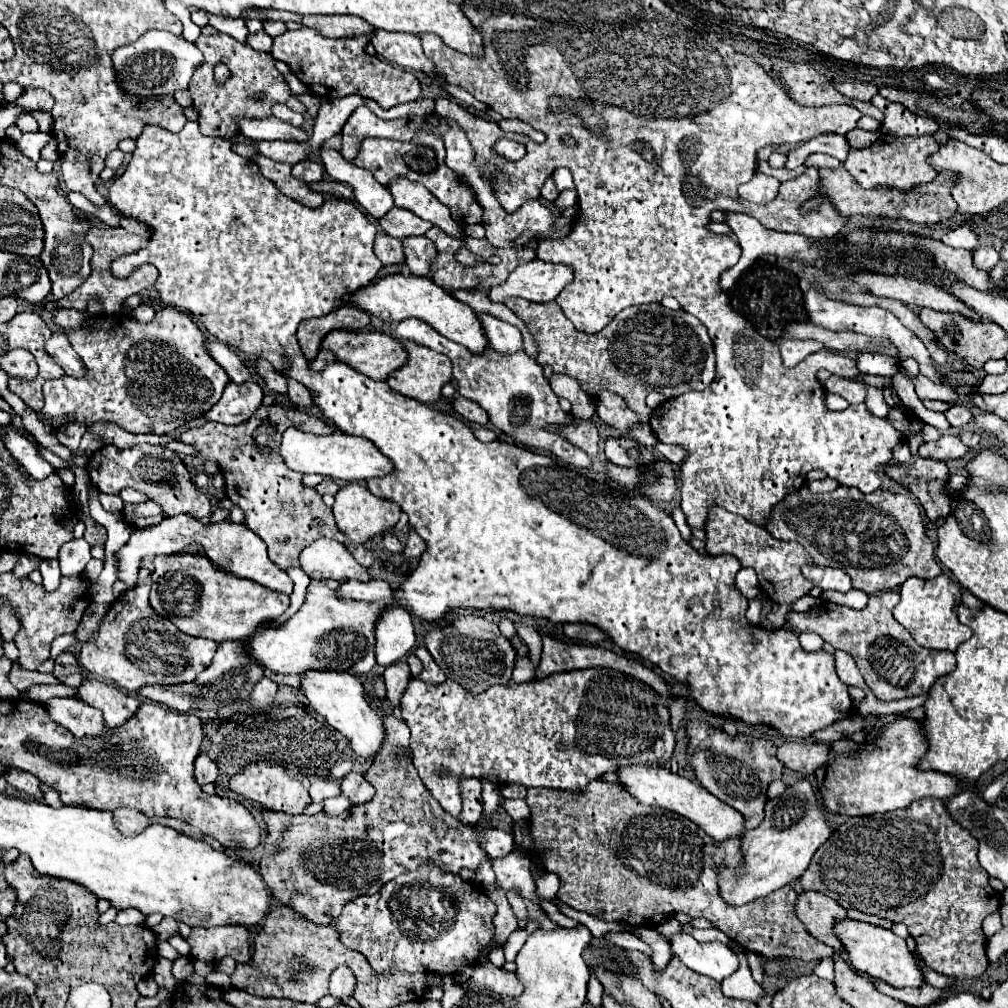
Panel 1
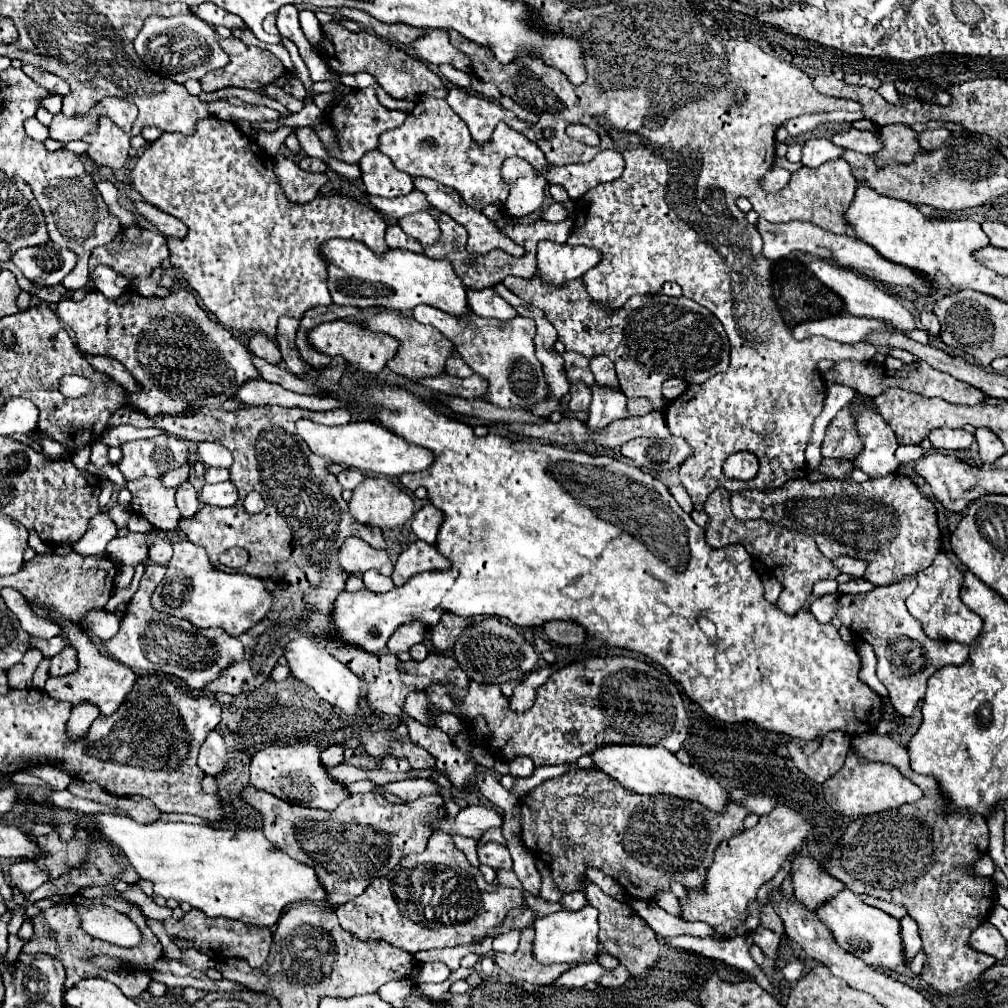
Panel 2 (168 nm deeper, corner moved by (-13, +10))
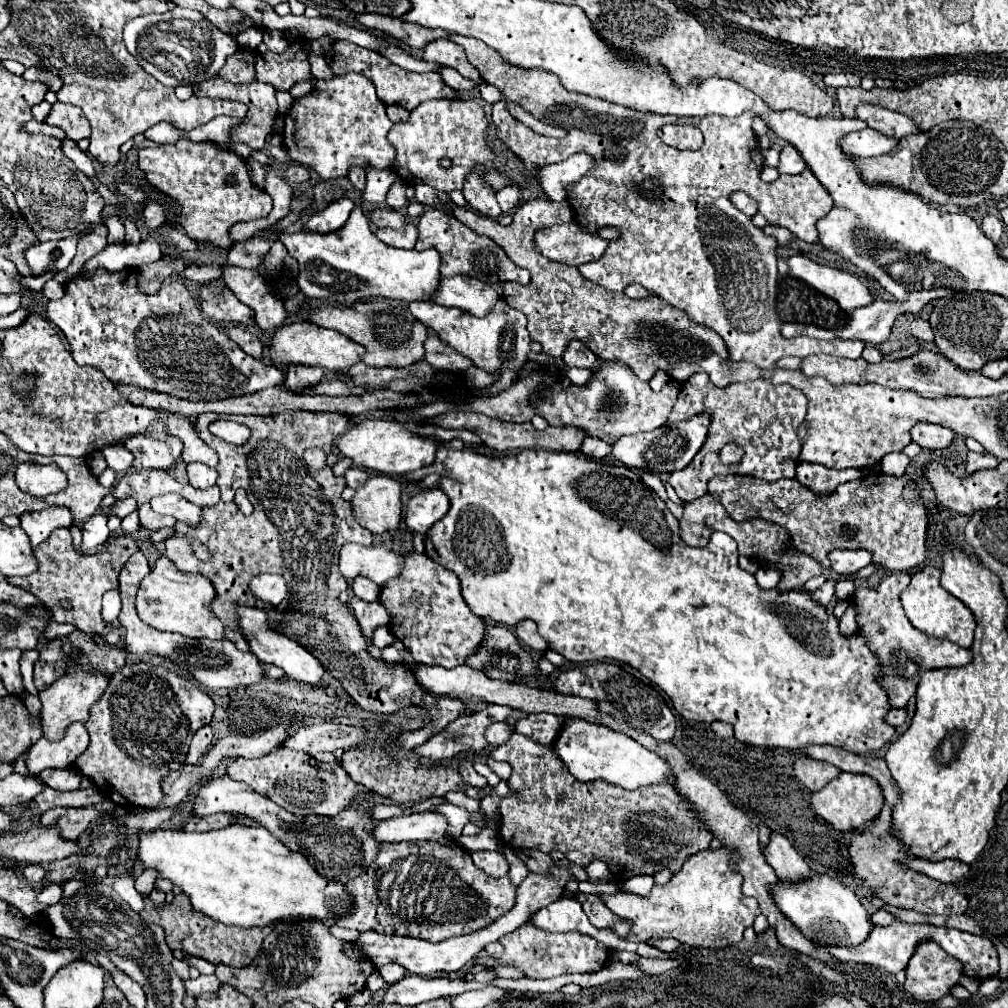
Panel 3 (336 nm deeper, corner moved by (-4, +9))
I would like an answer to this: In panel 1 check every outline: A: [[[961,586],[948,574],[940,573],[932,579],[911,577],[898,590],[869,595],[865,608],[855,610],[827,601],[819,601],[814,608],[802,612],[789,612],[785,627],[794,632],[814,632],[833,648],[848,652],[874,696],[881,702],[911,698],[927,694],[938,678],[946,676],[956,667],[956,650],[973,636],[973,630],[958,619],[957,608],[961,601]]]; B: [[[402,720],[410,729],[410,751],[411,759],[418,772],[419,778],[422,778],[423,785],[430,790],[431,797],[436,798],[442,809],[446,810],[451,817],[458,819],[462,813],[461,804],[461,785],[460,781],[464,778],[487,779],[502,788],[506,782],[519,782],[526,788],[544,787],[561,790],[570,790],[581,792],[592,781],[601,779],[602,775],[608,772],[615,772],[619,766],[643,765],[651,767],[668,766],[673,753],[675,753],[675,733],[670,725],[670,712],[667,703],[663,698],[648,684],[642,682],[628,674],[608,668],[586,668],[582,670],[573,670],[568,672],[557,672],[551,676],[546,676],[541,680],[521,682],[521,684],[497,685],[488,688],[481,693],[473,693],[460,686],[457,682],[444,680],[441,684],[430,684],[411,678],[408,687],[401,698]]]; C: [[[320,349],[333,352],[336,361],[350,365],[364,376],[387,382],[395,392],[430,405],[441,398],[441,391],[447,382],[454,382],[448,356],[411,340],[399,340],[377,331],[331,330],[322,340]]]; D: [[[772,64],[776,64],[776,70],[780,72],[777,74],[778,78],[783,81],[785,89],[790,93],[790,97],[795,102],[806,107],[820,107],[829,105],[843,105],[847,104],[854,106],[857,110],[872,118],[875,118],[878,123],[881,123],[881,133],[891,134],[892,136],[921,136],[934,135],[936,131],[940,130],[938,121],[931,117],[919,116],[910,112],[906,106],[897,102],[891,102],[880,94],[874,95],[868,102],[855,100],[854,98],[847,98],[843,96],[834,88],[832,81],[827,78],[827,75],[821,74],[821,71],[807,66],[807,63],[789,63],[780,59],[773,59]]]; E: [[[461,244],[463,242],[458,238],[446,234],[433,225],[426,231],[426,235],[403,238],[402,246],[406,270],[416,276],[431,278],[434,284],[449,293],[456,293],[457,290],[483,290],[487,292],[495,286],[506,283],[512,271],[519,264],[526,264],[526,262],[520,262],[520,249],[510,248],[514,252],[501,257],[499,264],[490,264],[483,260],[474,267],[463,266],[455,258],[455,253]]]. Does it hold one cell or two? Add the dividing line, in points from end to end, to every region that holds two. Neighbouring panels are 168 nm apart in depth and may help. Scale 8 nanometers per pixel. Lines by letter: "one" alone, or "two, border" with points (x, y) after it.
A: two, border (898, 590), (899, 599), (892, 609), (893, 617), (923, 647), (942, 649), (954, 653)
B: one
C: two, border (399, 340), (405, 351), (405, 364), (390, 373), (385, 378), (385, 381)
D: two, border (868, 101), (881, 111), (883, 115), (881, 123)
E: two, border (425, 237), (432, 242), (436, 251), (429, 263), (429, 276)

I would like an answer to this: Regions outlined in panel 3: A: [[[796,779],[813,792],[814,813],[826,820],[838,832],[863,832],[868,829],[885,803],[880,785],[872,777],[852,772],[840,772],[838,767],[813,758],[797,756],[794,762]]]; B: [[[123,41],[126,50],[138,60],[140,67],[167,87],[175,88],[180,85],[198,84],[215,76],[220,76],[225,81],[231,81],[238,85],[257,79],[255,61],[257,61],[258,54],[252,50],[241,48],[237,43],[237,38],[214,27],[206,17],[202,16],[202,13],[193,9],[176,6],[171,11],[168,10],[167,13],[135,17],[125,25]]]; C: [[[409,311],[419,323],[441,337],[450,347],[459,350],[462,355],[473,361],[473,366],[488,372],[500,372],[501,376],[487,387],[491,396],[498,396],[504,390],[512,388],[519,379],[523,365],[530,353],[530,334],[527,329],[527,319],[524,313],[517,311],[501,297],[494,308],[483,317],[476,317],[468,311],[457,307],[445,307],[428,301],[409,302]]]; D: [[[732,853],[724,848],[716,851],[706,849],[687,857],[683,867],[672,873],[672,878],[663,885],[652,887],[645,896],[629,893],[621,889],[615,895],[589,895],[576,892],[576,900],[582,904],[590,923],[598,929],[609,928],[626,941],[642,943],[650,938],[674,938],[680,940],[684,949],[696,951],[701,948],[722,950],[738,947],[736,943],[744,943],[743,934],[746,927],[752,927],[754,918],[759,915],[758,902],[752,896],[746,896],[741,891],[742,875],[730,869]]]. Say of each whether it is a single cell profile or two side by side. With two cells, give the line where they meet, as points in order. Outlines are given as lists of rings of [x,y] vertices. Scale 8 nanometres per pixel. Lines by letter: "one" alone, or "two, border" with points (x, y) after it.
A: two, border (841, 772), (820, 790), (813, 792)
B: two, border (241, 48), (225, 62), (217, 75)
C: one
D: two, border (601, 896), (601, 901), (607, 908), (629, 923), (629, 929), (625, 937)

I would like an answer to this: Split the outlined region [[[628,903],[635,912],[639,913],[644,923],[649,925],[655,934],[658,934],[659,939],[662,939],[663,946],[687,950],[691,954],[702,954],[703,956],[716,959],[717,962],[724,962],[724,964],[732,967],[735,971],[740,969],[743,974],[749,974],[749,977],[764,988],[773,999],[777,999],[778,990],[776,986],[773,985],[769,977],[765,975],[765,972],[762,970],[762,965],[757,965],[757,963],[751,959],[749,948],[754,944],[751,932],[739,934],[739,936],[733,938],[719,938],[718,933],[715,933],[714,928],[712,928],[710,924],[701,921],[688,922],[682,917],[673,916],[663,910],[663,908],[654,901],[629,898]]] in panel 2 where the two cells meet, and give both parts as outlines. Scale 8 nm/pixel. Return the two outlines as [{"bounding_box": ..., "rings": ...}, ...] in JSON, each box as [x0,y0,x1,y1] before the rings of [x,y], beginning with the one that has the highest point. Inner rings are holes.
[{"bounding_box":[628,898,719,939],"rings":[[[629,898],[628,903],[635,912],[639,913],[644,923],[649,925],[655,934],[658,934],[659,939],[681,935],[689,935],[700,939],[719,939],[718,933],[715,933],[710,924],[701,921],[688,922],[682,917],[673,916],[654,901]]]},{"bounding_box":[662,933,778,999],"rings":[[[752,933],[739,934],[733,938],[719,938],[718,940],[700,939],[689,935],[679,937],[664,937],[662,944],[665,947],[687,950],[691,954],[698,953],[724,964],[737,971],[740,969],[743,974],[749,974],[759,986],[777,999],[778,990],[772,981],[762,970],[762,965],[757,965],[751,959],[749,948],[754,944]]]}]

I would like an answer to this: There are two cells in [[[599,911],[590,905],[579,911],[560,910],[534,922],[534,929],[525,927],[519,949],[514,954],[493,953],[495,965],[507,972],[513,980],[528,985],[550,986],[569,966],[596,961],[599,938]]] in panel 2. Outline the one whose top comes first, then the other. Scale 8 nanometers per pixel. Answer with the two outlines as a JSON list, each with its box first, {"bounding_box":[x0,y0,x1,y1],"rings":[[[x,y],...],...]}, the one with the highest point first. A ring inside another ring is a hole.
[{"bounding_box":[532,905,600,966],"rings":[[[588,905],[579,911],[560,910],[536,920],[532,941],[535,960],[544,965],[565,964],[568,966],[596,961],[598,944],[600,944],[598,915],[599,911]]]},{"bounding_box":[492,927,569,986],"rings":[[[525,927],[519,949],[514,954],[507,955],[502,952],[492,954],[495,965],[507,972],[515,981],[523,981],[528,985],[550,986],[565,973],[569,966],[565,964],[544,965],[537,962],[532,952],[533,939],[534,929]]]}]

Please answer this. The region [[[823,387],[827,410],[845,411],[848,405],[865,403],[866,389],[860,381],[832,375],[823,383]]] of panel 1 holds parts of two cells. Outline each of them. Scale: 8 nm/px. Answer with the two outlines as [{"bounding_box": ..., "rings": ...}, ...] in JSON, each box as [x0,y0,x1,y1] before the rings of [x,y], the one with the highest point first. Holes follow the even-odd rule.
[{"bounding_box":[823,375,866,405],"rings":[[[832,375],[823,383],[825,393],[832,393],[848,401],[849,405],[865,403],[866,389],[864,383],[854,379]]]},{"bounding_box":[824,393,849,411],"rings":[[[825,393],[824,403],[827,407],[827,410],[831,411],[845,411],[849,405],[845,398],[832,393]]]}]

